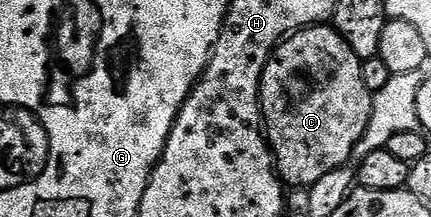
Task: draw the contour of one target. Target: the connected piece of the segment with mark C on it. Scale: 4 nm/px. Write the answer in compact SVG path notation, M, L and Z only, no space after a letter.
M313 25L303 28L285 38L268 58L266 69L262 73L260 82L260 113L264 116L264 130L268 136L268 146L272 149L272 158L276 160L276 173L289 188L301 187L307 189L313 187L326 173L334 173L334 169L345 166L356 153L356 146L366 133L366 125L372 116L373 92L366 89L366 81L362 77L363 62L356 56L354 49L340 36L340 32L332 25Z

